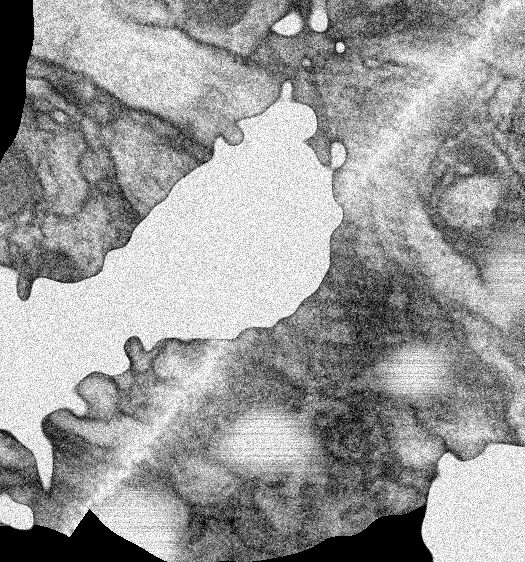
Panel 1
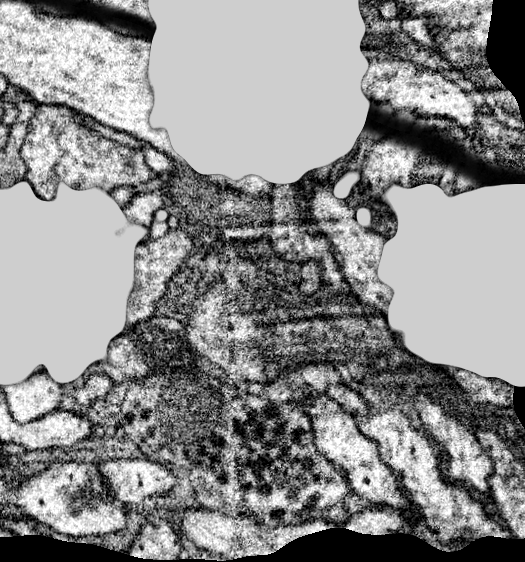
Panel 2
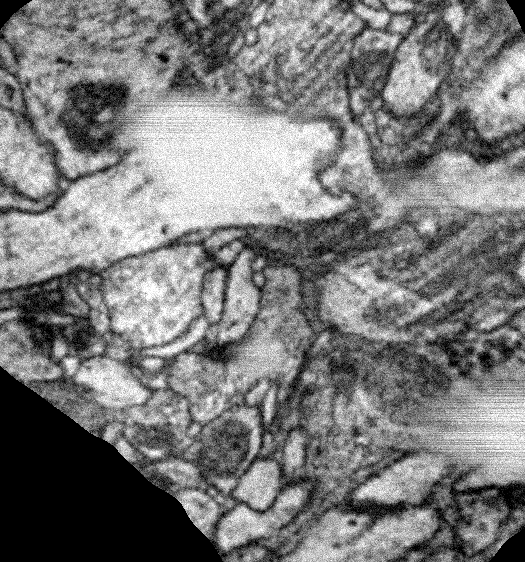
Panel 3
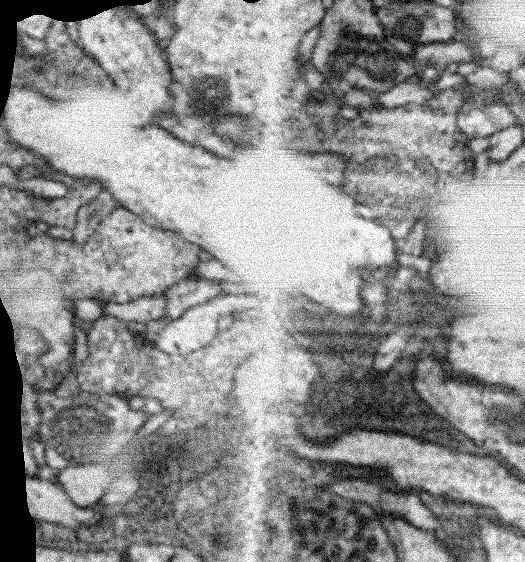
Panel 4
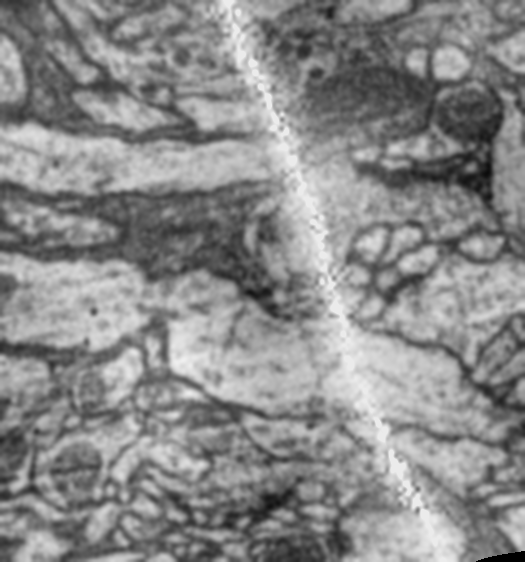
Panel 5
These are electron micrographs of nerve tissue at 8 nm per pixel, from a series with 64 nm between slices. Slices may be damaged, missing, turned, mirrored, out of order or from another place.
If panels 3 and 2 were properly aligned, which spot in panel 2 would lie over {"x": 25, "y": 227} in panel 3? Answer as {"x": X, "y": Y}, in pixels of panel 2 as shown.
{"x": 17, "y": 11}

